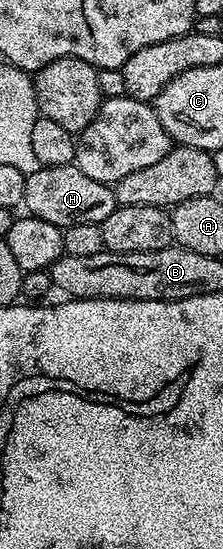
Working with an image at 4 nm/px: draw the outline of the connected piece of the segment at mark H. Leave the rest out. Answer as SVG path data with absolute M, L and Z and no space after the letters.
M76 163L64 164L63 166L43 166L39 170L28 173L25 178L25 203L24 211L35 218L43 218L43 222L51 222L62 230L80 224L101 225L119 207L116 191L110 185L103 182L95 182L83 170L77 168Z

